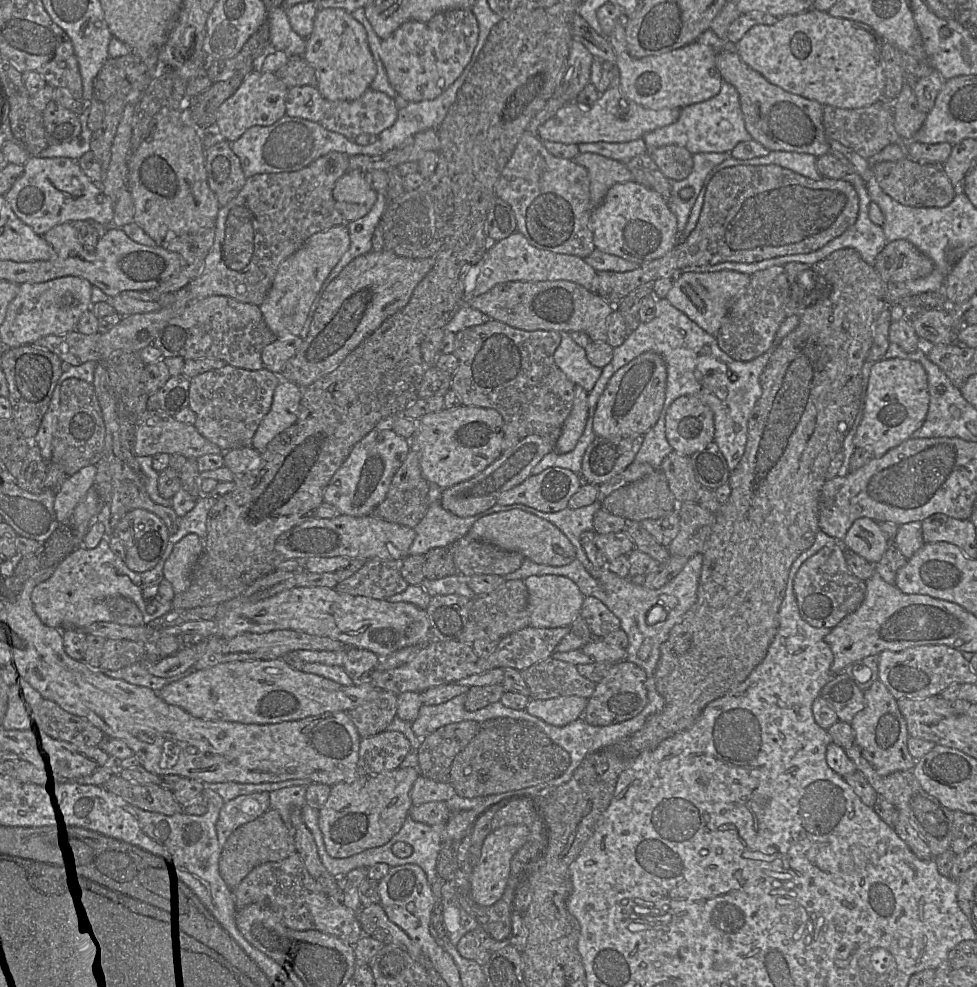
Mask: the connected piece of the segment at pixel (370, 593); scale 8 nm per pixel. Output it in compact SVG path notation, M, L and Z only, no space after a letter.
M371 559L353 575L337 583L337 592L378 600L403 592L408 583L401 575L403 559Z

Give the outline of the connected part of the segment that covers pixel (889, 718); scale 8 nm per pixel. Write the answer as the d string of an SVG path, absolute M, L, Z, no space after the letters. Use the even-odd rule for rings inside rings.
M879 679L863 694L864 708L854 716L850 723L862 756L881 776L896 771L912 771L917 760L908 751L909 734L906 721L899 711L897 700Z

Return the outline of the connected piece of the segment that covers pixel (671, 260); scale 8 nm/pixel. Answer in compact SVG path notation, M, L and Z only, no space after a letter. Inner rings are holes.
M769 164L769 165L758 165L758 166L733 166L719 170L710 180L705 196L702 211L698 218L696 227L688 235L688 237L683 238L676 244L676 246L671 249L664 256L642 263L636 269L627 272L613 272L613 271L600 271L598 273L599 288L597 294L603 298L606 302L614 307L630 292L638 288L645 283L653 283L658 278L666 276L668 273L682 269L686 266L704 266L704 265L716 265L723 262L737 262L737 263L754 263L762 260L775 258L778 256L794 255L794 254L806 254L814 252L829 241L840 236L845 232L850 226L852 226L858 217L859 211L859 198L854 187L844 179L830 179L822 177L820 180L813 180L793 172L789 169L783 168L779 165Z

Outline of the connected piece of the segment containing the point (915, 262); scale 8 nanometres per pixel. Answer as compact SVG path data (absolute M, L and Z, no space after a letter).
M895 240L876 256L873 267L885 282L906 282L929 275L934 263L909 241Z

